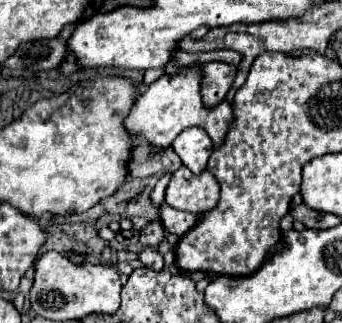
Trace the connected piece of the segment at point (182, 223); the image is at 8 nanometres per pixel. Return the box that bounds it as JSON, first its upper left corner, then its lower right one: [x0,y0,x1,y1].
[161,204,197,236]

